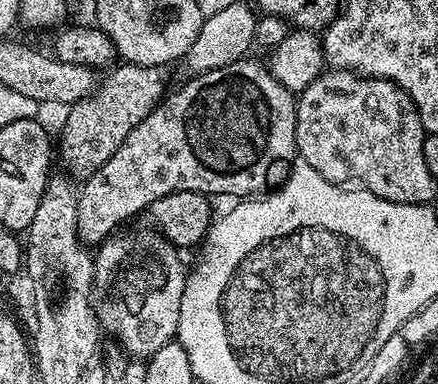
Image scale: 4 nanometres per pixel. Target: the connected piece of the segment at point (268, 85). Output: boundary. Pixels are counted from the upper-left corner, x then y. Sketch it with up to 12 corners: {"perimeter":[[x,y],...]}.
{"perimeter":[[251,56],[188,77],[78,191],[98,247],[169,192],[259,196],[297,98]]}

